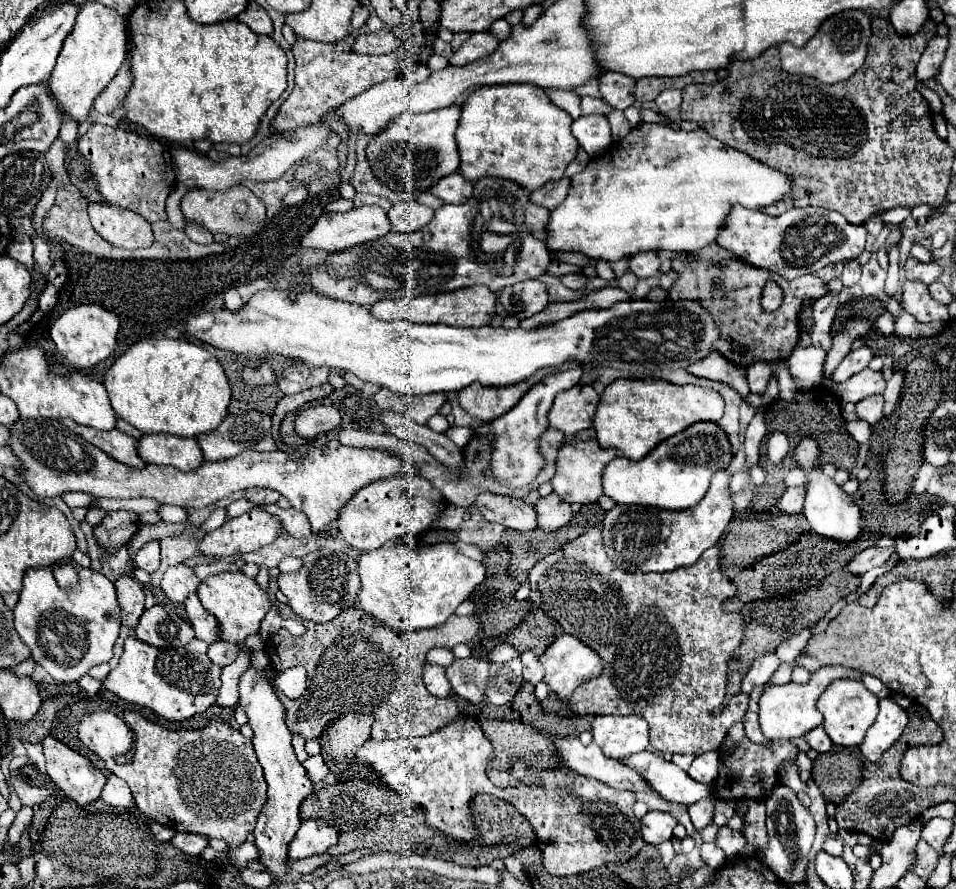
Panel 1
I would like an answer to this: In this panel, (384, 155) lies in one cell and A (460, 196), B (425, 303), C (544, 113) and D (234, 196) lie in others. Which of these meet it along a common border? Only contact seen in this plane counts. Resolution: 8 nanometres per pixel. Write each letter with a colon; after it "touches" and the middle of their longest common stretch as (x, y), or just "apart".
A: touches (440, 178)
B: apart
C: touches (456, 141)
D: apart

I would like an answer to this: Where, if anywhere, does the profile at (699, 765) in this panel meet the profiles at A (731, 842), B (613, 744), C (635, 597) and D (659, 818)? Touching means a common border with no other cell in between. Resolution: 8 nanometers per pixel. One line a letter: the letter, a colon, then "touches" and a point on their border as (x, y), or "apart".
A: apart
B: apart
C: touches (706, 751)
D: apart

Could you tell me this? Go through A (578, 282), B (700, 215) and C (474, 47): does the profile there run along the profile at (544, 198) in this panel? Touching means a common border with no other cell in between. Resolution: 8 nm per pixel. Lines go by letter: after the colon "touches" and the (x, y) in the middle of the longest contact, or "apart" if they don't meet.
A: apart
B: touches (565, 196)
C: apart

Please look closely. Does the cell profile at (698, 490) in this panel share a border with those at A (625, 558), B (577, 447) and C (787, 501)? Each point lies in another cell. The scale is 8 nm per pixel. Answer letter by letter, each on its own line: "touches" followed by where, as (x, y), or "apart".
A: touches (675, 510)
B: touches (603, 472)
C: apart

